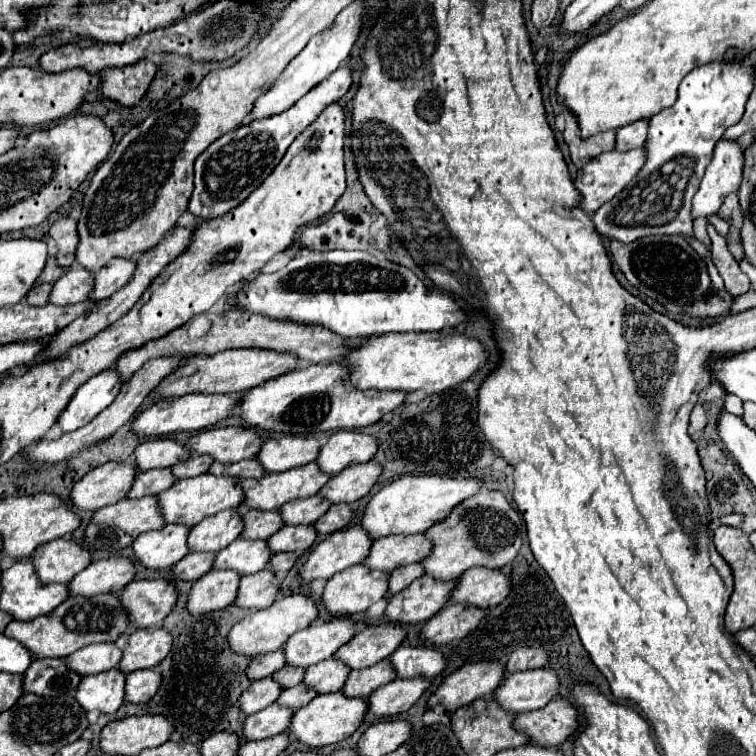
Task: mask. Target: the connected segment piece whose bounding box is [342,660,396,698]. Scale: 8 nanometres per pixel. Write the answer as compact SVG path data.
M382 660L370 668L362 668L362 670L352 670L342 692L346 696L354 696L354 698L368 698L372 694L372 690L380 688L382 684L388 684L396 678L396 672L390 664L390 660Z

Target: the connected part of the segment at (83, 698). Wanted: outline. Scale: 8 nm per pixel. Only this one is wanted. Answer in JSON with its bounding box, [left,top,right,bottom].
[76,668,126,712]

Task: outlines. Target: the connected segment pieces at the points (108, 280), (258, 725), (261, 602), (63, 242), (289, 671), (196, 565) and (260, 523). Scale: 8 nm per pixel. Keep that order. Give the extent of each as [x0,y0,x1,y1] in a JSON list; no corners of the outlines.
[[88,258,136,302],[244,704,292,740],[236,568,280,608],[50,218,78,266],[272,666,304,688],[174,552,216,580],[242,510,284,540]]

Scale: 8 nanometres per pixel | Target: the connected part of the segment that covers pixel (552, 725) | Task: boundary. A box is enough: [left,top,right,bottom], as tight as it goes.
[514,700,578,746]

